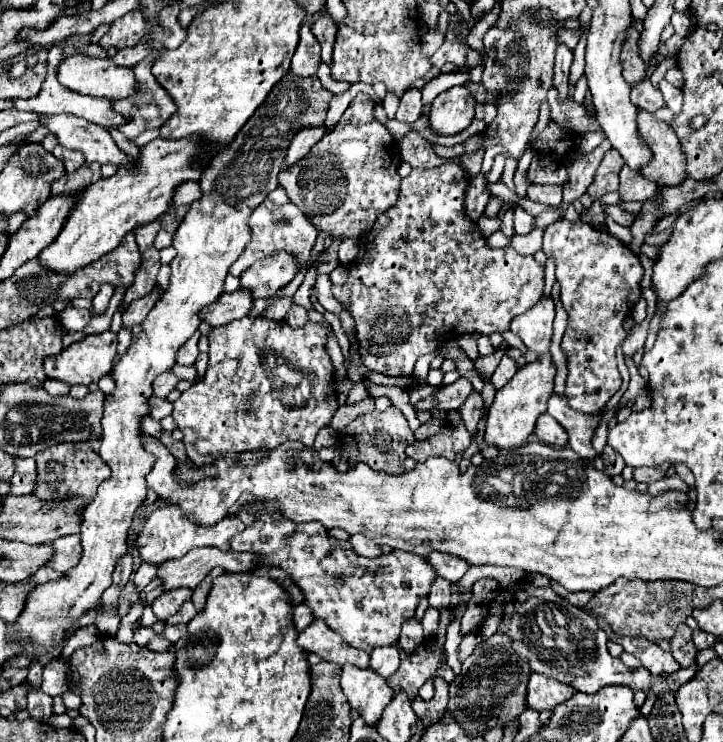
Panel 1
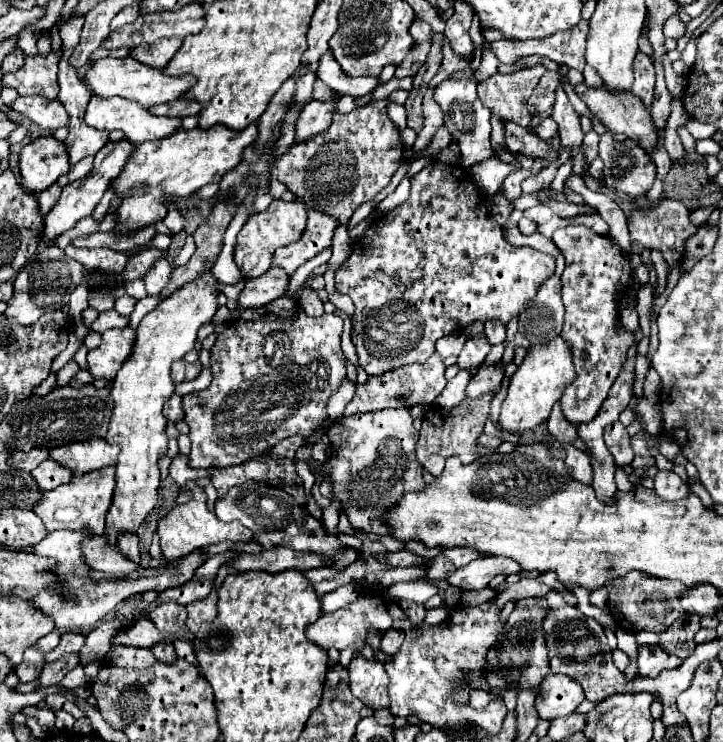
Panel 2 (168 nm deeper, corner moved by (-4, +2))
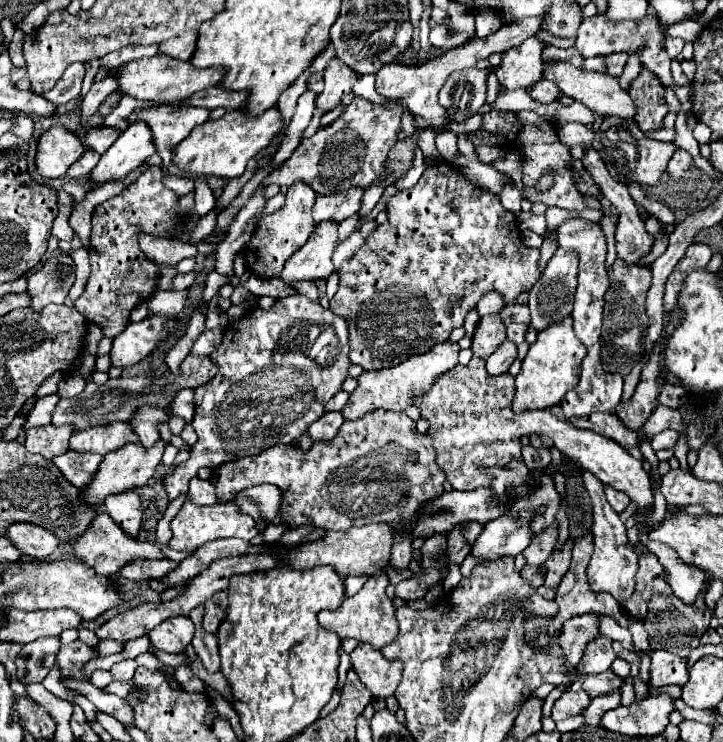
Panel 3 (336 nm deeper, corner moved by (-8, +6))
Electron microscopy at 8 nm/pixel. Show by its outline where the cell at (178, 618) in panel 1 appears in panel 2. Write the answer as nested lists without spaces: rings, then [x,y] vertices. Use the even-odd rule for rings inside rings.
[[[212,593],[208,599],[198,601],[198,603],[192,603],[190,607],[186,607],[186,611],[188,611],[188,619],[194,621],[196,625],[214,619],[214,617],[216,617],[216,599],[218,599],[218,595]]]

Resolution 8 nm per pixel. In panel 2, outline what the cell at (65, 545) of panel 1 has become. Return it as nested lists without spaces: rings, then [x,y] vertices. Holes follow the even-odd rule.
[[[94,535],[90,539],[86,539],[82,543],[82,551],[86,557],[86,563],[90,567],[94,567],[96,571],[102,573],[110,573],[110,575],[128,575],[132,571],[140,571],[140,569],[148,569],[142,567],[138,563],[132,563],[130,559],[126,559],[126,555],[122,555],[118,551],[118,547],[110,547],[110,543],[106,543],[104,535]]]

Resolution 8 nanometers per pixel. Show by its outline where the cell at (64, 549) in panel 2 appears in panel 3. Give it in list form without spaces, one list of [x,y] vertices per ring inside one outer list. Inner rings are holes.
[[[98,513],[94,517],[94,521],[90,523],[90,527],[78,535],[74,541],[68,543],[76,555],[76,559],[80,559],[82,563],[90,565],[96,575],[116,575],[118,569],[122,565],[126,565],[128,561],[134,561],[134,559],[160,559],[160,557],[168,557],[168,559],[174,559],[174,561],[182,561],[186,555],[190,555],[190,551],[172,551],[170,547],[158,547],[158,545],[152,545],[152,543],[142,543],[142,541],[136,541],[134,537],[126,535],[106,513]]]

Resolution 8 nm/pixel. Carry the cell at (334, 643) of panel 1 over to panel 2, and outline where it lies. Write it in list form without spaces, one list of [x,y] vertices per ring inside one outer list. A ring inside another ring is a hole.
[[[362,593],[354,603],[350,603],[346,609],[338,609],[334,613],[324,613],[316,623],[312,623],[306,629],[306,637],[314,643],[318,643],[324,649],[336,647],[338,651],[342,649],[352,649],[356,653],[360,653],[366,645],[366,635],[370,631],[378,631],[380,635],[384,635],[388,629],[392,627],[392,617],[386,611],[386,605],[382,601],[380,595],[370,595],[370,593]]]

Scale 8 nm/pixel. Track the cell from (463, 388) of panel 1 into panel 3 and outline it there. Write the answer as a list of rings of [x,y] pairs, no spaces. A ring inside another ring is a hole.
[[[504,341],[488,359],[486,369],[490,375],[502,375],[508,371],[512,361],[516,359],[516,345],[512,341]]]

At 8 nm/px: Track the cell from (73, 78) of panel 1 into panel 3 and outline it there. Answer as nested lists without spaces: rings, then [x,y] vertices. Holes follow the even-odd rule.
[[[154,55],[150,59],[138,59],[120,65],[114,71],[114,79],[118,81],[118,91],[122,95],[130,95],[134,99],[146,99],[154,103],[176,103],[190,97],[194,91],[202,91],[206,87],[218,85],[222,81],[222,67],[216,69],[196,69],[186,61],[172,59],[168,55]]]

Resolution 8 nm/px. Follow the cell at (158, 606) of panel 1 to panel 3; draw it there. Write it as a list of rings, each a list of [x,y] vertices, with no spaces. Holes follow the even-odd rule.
[[[186,615],[170,617],[154,627],[150,633],[150,645],[168,653],[180,653],[180,649],[188,647],[194,637],[194,623]]]

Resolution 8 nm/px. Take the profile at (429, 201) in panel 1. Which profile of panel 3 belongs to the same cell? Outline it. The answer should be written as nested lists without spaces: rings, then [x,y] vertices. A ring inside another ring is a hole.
[[[442,161],[442,163],[436,163],[436,165],[428,165],[426,171],[422,173],[422,177],[418,179],[418,183],[412,187],[412,189],[404,189],[400,193],[396,193],[390,201],[388,201],[388,207],[386,207],[386,213],[388,213],[388,221],[378,225],[378,229],[366,237],[366,243],[362,245],[362,249],[348,261],[348,267],[340,267],[338,269],[338,277],[340,277],[340,283],[338,283],[338,291],[334,295],[334,299],[330,301],[330,307],[332,307],[332,313],[340,315],[346,319],[348,323],[348,331],[350,331],[350,361],[364,367],[366,371],[376,371],[376,369],[384,369],[384,367],[394,367],[402,361],[406,361],[408,357],[412,355],[420,355],[420,353],[426,353],[430,351],[434,345],[438,343],[444,343],[448,341],[448,335],[452,333],[452,329],[456,327],[462,327],[464,325],[464,319],[468,315],[468,311],[472,311],[476,307],[476,303],[490,291],[500,291],[502,299],[506,305],[510,303],[516,303],[516,297],[524,291],[530,291],[532,285],[540,279],[542,275],[542,267],[538,263],[540,259],[540,249],[536,247],[526,247],[520,239],[520,229],[518,229],[518,221],[516,217],[506,211],[500,203],[500,197],[498,195],[492,195],[480,187],[476,187],[474,183],[470,183],[466,179],[466,175]]]

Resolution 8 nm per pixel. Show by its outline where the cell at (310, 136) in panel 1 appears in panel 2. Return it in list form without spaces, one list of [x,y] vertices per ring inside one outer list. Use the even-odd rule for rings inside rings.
[[[310,101],[306,103],[298,123],[296,123],[296,143],[310,139],[312,135],[326,131],[330,127],[334,115],[334,105],[322,103],[322,101]]]

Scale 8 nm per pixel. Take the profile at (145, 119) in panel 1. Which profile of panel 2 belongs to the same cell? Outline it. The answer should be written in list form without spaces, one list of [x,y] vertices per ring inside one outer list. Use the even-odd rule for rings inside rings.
[[[176,99],[172,103],[156,105],[150,111],[156,115],[166,115],[166,117],[188,117],[188,115],[200,113],[200,103],[194,99]]]

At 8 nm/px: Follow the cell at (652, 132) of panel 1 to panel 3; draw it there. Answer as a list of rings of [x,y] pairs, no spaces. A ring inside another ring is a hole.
[[[560,63],[554,67],[546,67],[544,69],[544,77],[554,81],[560,91],[580,103],[584,103],[588,109],[592,109],[594,113],[602,115],[602,117],[622,117],[622,119],[634,119],[638,113],[638,107],[634,105],[630,93],[626,89],[620,87],[616,77],[610,77],[606,73],[596,73],[596,71],[584,71],[584,69],[576,69],[568,63]]]

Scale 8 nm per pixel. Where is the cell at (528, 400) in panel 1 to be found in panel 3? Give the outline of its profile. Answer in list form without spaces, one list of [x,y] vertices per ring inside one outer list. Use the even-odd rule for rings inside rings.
[[[566,317],[562,323],[554,323],[552,327],[538,333],[534,345],[530,345],[528,355],[522,361],[522,369],[516,377],[516,395],[512,401],[514,413],[526,413],[534,409],[550,409],[558,405],[564,395],[576,387],[580,363],[586,355],[586,347],[574,335],[572,319]]]

